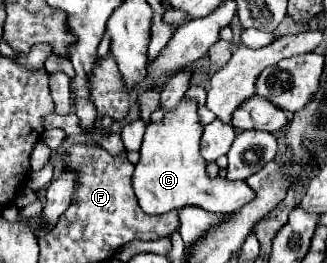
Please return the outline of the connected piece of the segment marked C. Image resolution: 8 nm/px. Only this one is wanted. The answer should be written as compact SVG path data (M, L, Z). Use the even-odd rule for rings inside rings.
M183 98L173 110L165 112L165 118L157 124L147 124L141 158L133 172L133 190L137 204L145 214L167 214L171 210L181 210L185 206L199 206L215 214L231 214L253 200L253 190L247 182L231 182L221 176L209 178L205 172L205 160L199 154L199 140L203 134L203 124L197 114L197 102L193 98Z

